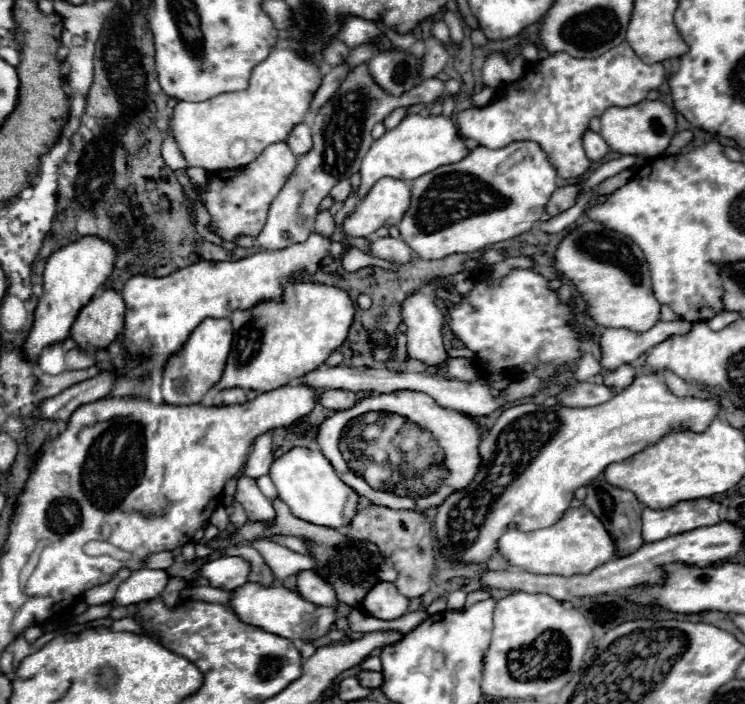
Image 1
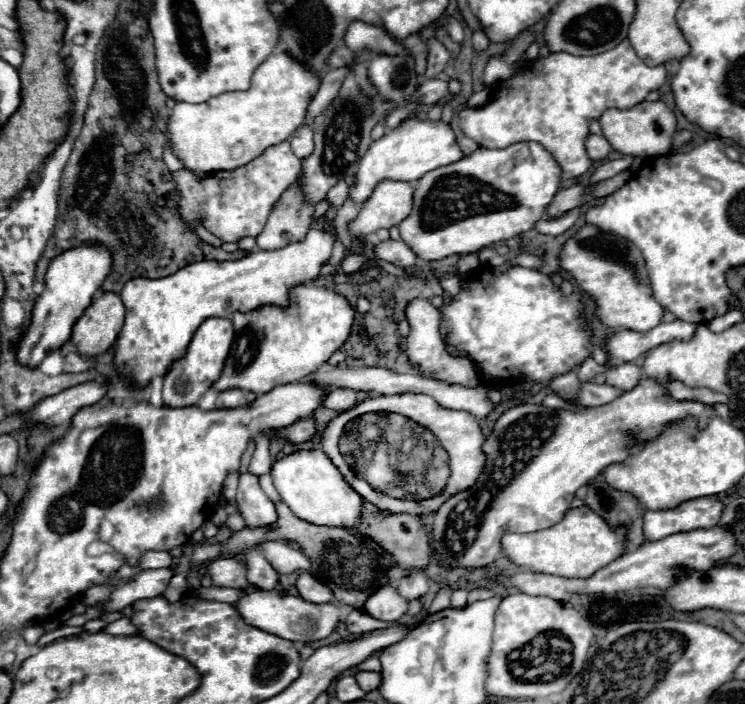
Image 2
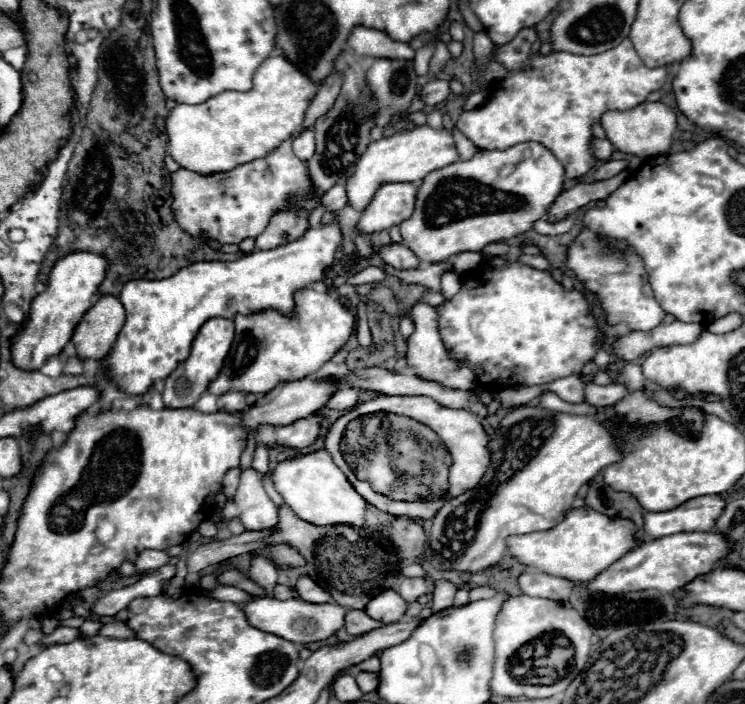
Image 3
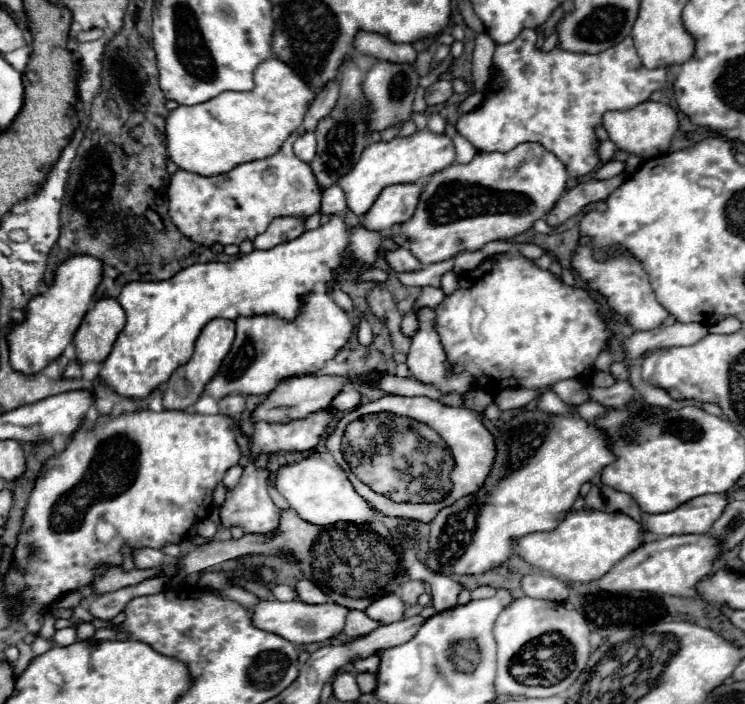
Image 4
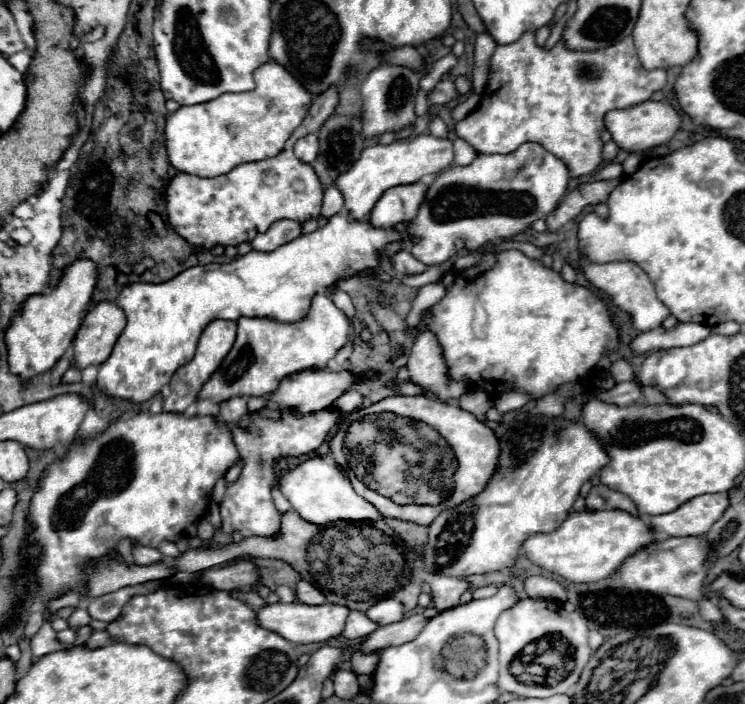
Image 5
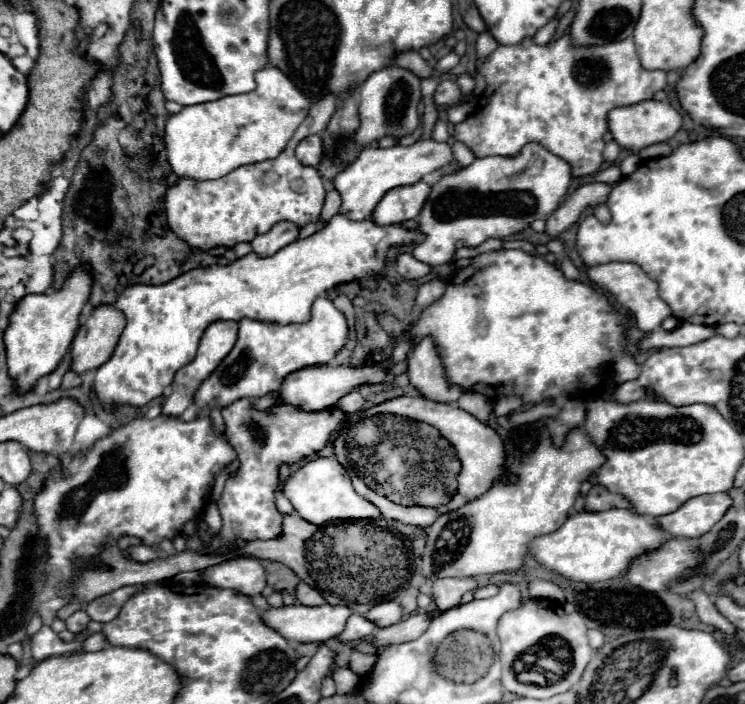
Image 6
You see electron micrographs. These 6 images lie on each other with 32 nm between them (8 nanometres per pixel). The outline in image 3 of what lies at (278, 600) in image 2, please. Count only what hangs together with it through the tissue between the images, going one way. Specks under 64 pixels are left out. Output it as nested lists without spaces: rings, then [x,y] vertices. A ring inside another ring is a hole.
[[[258,596],[244,606],[244,612],[248,616],[248,622],[254,628],[276,634],[294,644],[310,644],[310,642],[320,642],[334,636],[344,626],[344,616],[346,616],[346,608],[334,602],[310,604],[300,598],[290,598],[282,602],[276,598],[258,598]]]

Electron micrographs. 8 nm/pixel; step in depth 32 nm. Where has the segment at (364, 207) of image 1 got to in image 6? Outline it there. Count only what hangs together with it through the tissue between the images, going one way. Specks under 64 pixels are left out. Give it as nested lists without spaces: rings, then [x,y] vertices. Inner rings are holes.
[[[420,180],[412,186],[394,188],[380,200],[372,218],[384,226],[402,224],[406,220],[418,218],[420,208],[424,208],[424,200],[428,200],[430,190],[432,190],[432,186],[426,184],[424,180]]]

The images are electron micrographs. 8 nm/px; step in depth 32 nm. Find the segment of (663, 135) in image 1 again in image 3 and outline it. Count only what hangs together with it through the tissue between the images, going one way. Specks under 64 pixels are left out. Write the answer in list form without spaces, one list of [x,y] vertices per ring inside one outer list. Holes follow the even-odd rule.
[[[642,102],[630,110],[608,110],[602,116],[600,124],[606,130],[606,136],[614,144],[616,150],[640,156],[644,160],[660,156],[660,154],[668,154],[670,144],[672,144],[672,136],[678,126],[676,112],[662,102]]]

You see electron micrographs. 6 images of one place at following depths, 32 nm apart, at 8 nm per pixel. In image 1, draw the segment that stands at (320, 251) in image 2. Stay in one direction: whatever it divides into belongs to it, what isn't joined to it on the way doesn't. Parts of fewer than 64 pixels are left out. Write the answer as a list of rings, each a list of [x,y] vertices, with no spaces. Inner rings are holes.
[[[312,232],[306,242],[292,244],[282,250],[260,250],[244,260],[234,262],[196,262],[180,272],[174,272],[164,278],[150,276],[132,276],[122,290],[122,298],[126,302],[126,324],[122,330],[122,358],[134,358],[138,362],[136,374],[146,378],[154,368],[164,370],[164,364],[170,356],[176,356],[188,336],[204,318],[230,318],[234,310],[248,310],[264,300],[284,300],[284,284],[290,280],[302,280],[304,276],[314,276],[326,256],[330,256],[330,238],[318,232]]]

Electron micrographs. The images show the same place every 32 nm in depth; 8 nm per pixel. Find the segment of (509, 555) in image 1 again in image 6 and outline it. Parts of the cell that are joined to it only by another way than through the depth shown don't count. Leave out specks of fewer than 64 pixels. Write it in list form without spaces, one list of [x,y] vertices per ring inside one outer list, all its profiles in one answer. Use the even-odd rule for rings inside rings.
[[[612,508],[606,512],[584,510],[570,516],[556,532],[532,540],[530,552],[542,566],[570,580],[602,582],[622,578],[624,572],[628,572],[628,560],[636,560],[636,556],[640,556],[640,552],[648,552],[648,548],[660,548],[664,540],[670,540],[668,532],[660,532],[652,518],[628,508]]]

